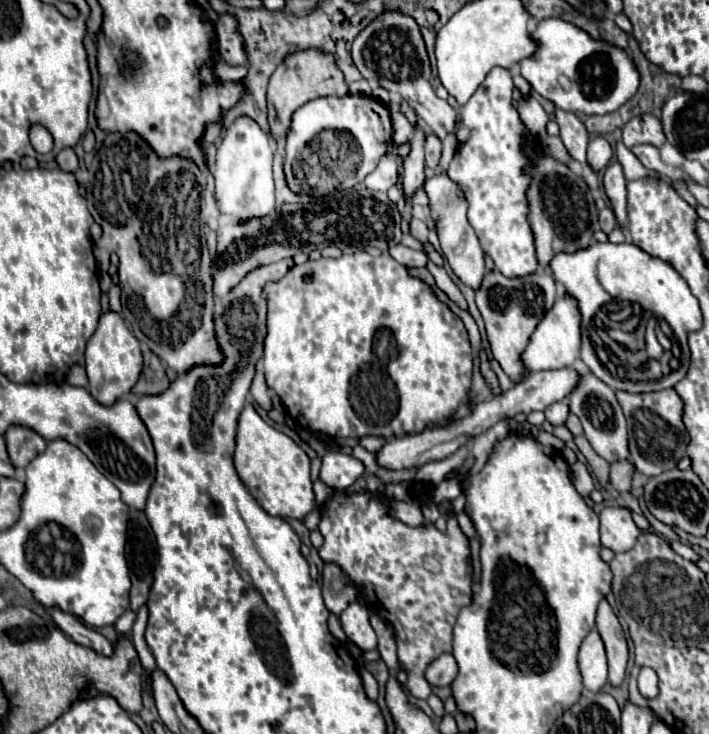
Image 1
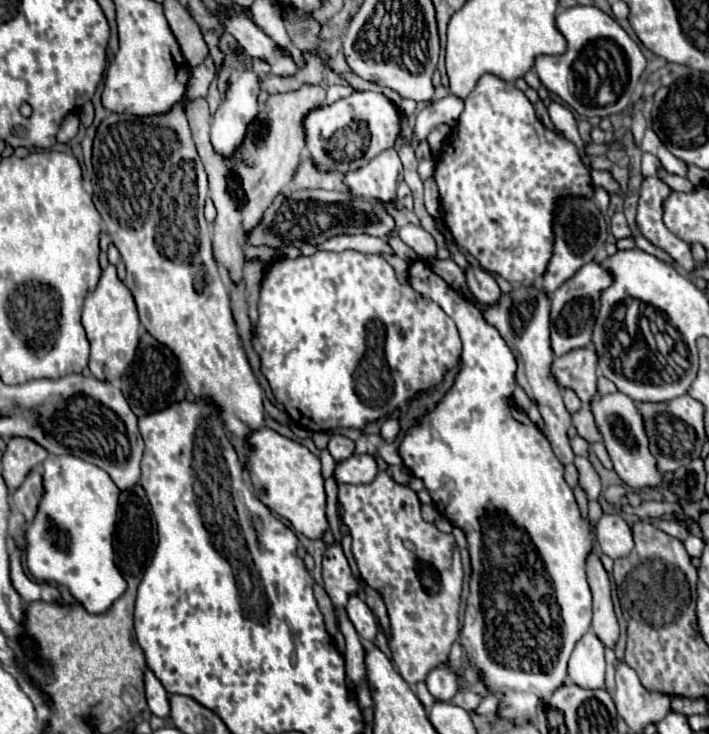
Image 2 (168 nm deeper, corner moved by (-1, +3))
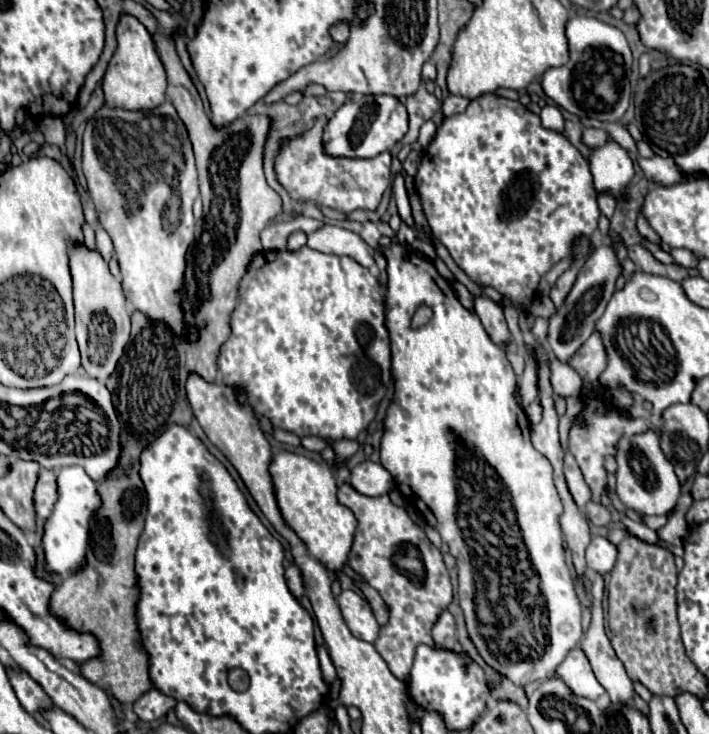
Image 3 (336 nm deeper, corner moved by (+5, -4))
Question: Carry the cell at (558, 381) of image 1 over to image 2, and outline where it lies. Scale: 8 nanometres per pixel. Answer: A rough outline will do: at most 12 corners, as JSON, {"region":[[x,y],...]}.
{"region":[[570,350],[554,360],[562,388],[574,388],[584,406],[598,396],[598,354]]}

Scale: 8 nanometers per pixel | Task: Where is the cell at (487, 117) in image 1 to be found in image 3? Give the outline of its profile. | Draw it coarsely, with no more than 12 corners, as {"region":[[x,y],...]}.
{"region":[[494,93],[416,183],[432,235],[512,303],[590,237],[592,173]]}

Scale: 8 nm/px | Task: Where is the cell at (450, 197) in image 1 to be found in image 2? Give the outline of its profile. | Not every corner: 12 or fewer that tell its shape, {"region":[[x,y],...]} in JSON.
{"region":[[470,266],[470,292],[486,306],[498,304],[502,290],[490,272]]}

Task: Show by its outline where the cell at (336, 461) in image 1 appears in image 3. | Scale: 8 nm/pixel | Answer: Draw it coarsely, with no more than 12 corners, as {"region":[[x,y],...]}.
{"region":[[368,459],[350,471],[350,485],[368,497],[388,493],[392,475]]}

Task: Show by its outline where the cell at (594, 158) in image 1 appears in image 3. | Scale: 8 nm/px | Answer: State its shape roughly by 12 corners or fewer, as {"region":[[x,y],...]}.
{"region":[[584,129],[582,143],[586,147],[600,147],[608,141],[604,129]]}

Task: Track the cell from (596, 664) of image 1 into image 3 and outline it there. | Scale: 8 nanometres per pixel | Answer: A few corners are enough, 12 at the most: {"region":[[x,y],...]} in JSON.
{"region":[[580,647],[556,669],[574,691],[586,699],[604,693]]}

